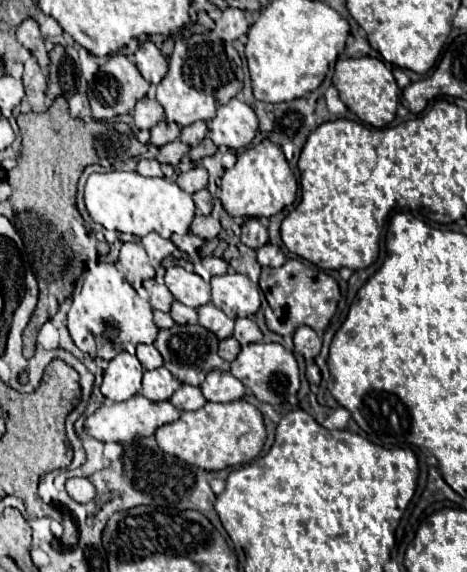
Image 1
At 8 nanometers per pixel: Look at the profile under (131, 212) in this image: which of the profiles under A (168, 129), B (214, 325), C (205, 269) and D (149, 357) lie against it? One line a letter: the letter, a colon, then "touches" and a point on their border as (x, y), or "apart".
A: apart
B: apart
C: apart
D: apart

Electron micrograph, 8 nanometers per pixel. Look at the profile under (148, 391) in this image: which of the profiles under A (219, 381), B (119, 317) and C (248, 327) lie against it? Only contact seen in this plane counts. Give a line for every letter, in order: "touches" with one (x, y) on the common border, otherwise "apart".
A: apart
B: apart
C: apart

